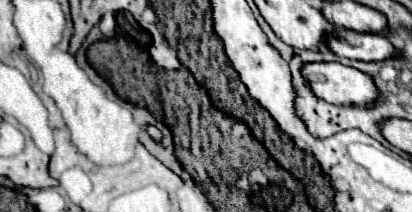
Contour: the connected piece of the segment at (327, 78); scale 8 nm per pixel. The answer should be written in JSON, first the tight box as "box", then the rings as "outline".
{"box":[303,63,379,107],"outline":[[[307,63],[303,77],[319,99],[333,105],[373,107],[379,99],[379,89],[371,75],[341,63]]]}

